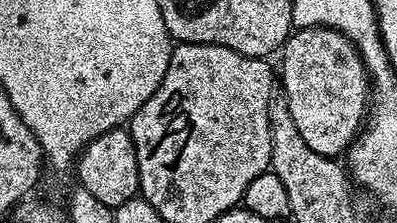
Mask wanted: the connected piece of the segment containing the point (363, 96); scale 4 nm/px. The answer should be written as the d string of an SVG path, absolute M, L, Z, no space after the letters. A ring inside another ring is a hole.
M304 26L296 29L291 37L283 43L281 47L281 55L283 54L283 78L281 74L281 90L287 95L289 100L289 113L293 116L293 120L297 123L297 129L301 131L301 136L305 140L305 144L309 144L309 148L313 148L313 152L321 152L326 158L335 158L342 155L347 147L355 140L355 135L359 133L364 125L365 119L369 114L369 79L367 69L363 66L363 58L357 52L357 48L348 38L339 30L331 30L327 26Z

